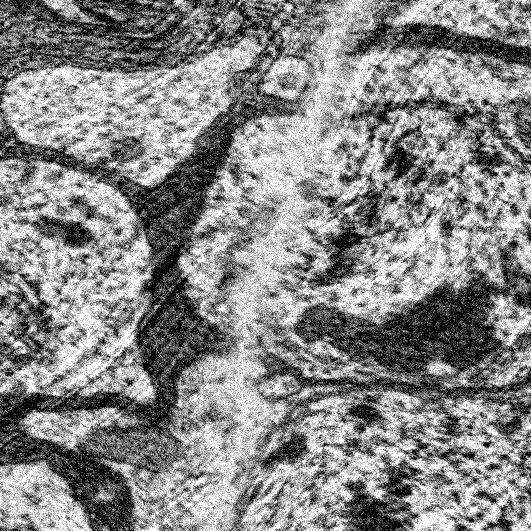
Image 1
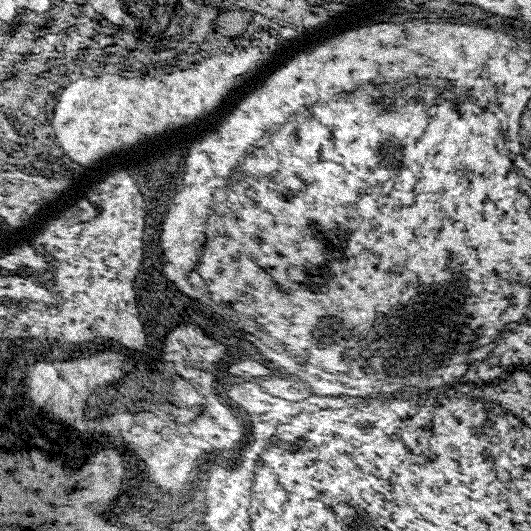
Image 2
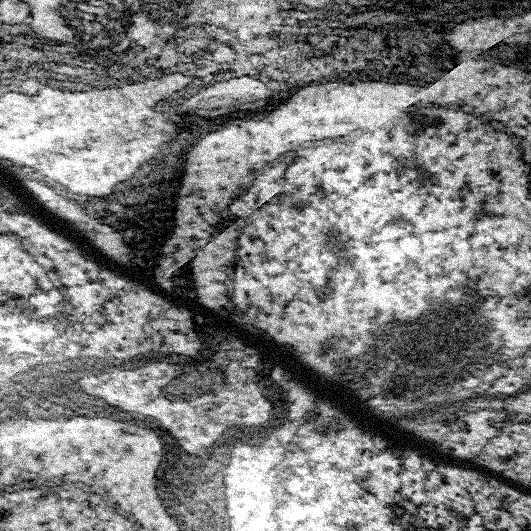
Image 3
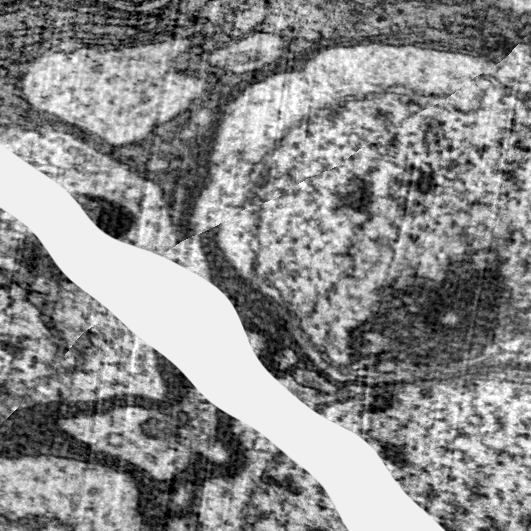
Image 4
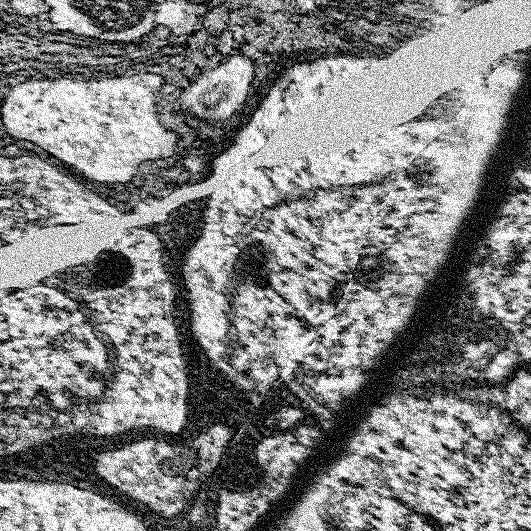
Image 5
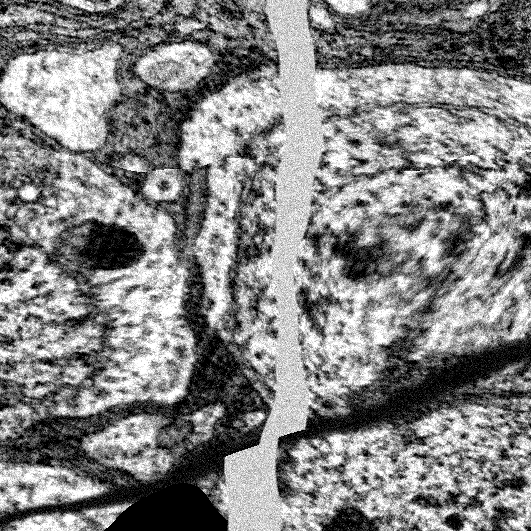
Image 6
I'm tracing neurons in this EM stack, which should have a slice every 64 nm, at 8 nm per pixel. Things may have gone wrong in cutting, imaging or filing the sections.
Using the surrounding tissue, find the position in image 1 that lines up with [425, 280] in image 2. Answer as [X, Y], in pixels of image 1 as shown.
[442, 283]

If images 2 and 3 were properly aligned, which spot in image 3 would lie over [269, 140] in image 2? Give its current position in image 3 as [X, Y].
[257, 185]

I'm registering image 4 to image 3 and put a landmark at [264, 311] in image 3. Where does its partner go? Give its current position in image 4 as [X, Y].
[290, 272]

